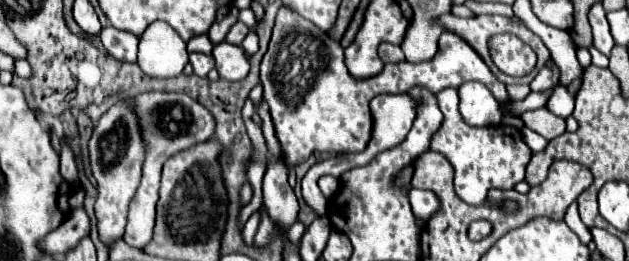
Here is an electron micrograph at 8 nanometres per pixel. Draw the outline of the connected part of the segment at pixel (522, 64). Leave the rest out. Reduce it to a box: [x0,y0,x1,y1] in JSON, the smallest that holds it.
[490,33,537,77]

